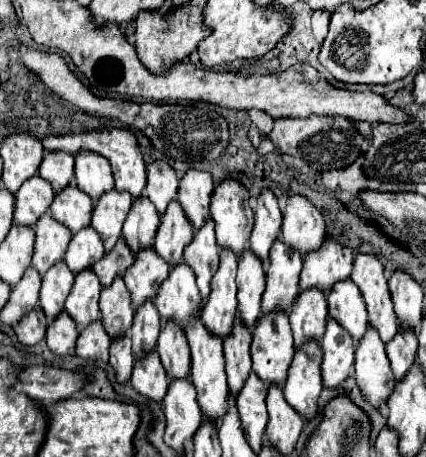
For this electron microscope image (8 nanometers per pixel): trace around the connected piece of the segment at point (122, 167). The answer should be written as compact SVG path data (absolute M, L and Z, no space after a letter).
M110 128L110 130L96 130L96 132L88 132L88 134L68 134L68 136L50 136L42 140L44 148L48 152L68 152L72 156L76 156L80 150L92 150L100 156L104 156L114 172L114 180L116 180L116 190L118 192L128 192L134 200L144 196L144 188L146 188L146 166L144 166L144 158L138 150L136 138L130 130L118 130L118 128Z

